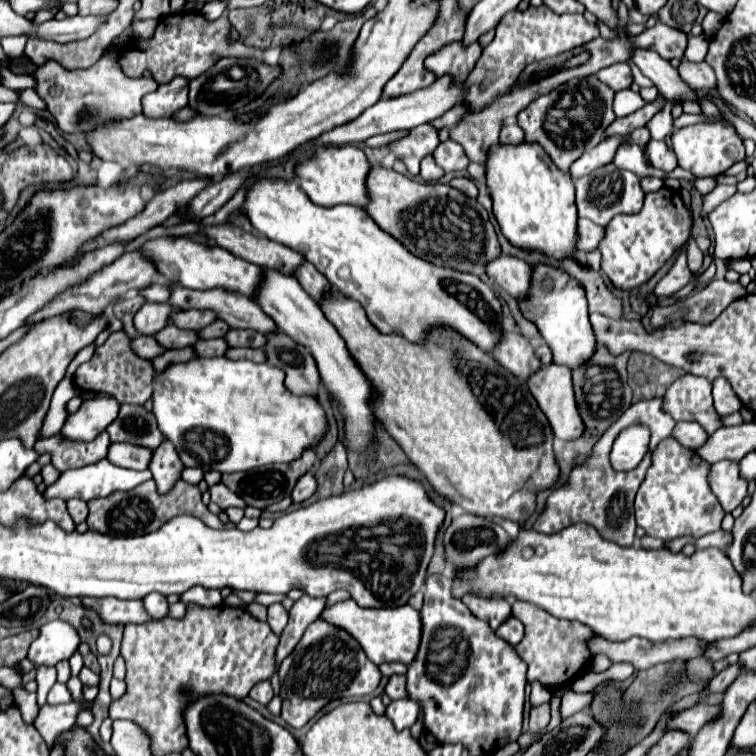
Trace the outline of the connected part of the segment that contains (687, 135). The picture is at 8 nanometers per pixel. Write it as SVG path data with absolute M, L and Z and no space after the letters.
M716 122L716 124L694 124L694 126L680 128L672 136L672 144L674 144L676 158L678 158L678 166L688 170L688 172L692 172L698 178L722 174L734 162L746 158L742 138L736 134L734 126L728 126L728 124L722 124L722 122Z

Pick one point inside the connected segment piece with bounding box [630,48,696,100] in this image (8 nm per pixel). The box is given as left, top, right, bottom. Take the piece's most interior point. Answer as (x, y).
(666, 79)

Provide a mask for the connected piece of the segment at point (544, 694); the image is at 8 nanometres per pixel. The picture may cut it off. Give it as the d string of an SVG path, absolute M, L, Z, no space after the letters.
M538 681L532 682L531 693L530 693L530 702L532 705L540 705L546 703L552 697L552 690L548 690L540 684Z

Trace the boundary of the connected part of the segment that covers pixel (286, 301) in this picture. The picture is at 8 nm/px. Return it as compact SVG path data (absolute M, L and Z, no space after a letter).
M262 268L262 280L258 284L258 292L254 292L254 302L258 302L264 314L268 314L274 320L278 330L286 332L292 340L298 340L298 344L306 346L312 352L322 376L322 384L334 396L340 412L344 414L346 438L348 438L350 448L366 450L370 446L372 432L376 426L374 414L370 412L372 388L366 376L362 376L360 368L354 364L354 360L346 352L346 344L342 336L334 328L334 324L326 320L316 300L304 292L304 288L298 284L298 280L294 280L294 276L286 276L282 272Z

